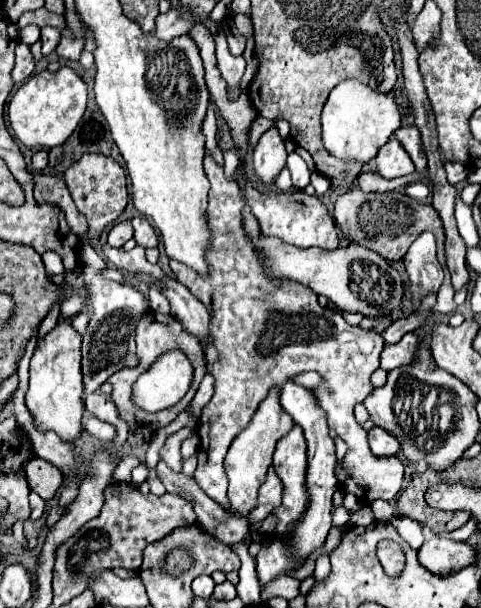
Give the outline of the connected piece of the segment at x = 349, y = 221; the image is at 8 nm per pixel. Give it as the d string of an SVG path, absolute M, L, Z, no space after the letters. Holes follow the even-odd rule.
M355 188L345 192L345 196L339 196L339 200L335 202L335 210L333 210L333 218L337 228L341 230L343 238L347 238L349 242L355 242L359 246L365 246L373 252L377 252L379 256L383 256L387 262L397 262L405 256L407 248L411 246L411 242L425 230L435 234L437 244L437 257L444 271L444 281L439 294L437 294L437 304L435 304L435 312L441 314L453 314L457 310L457 304L453 300L453 286L449 280L449 271L445 262L444 240L445 234L441 218L437 214L437 210L431 204L425 202L417 202L413 198L409 198L405 192L395 190L395 192L387 192L387 194L377 194L377 192L369 192L365 194L363 190ZM341 216L345 220L345 224L341 226Z

